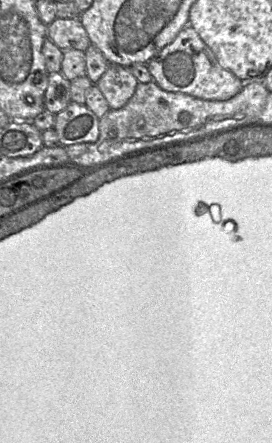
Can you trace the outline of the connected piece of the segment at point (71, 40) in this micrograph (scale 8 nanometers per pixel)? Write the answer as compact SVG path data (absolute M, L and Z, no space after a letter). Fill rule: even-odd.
M56 18L47 27L47 37L62 51L75 49L85 52L91 43L80 19Z

